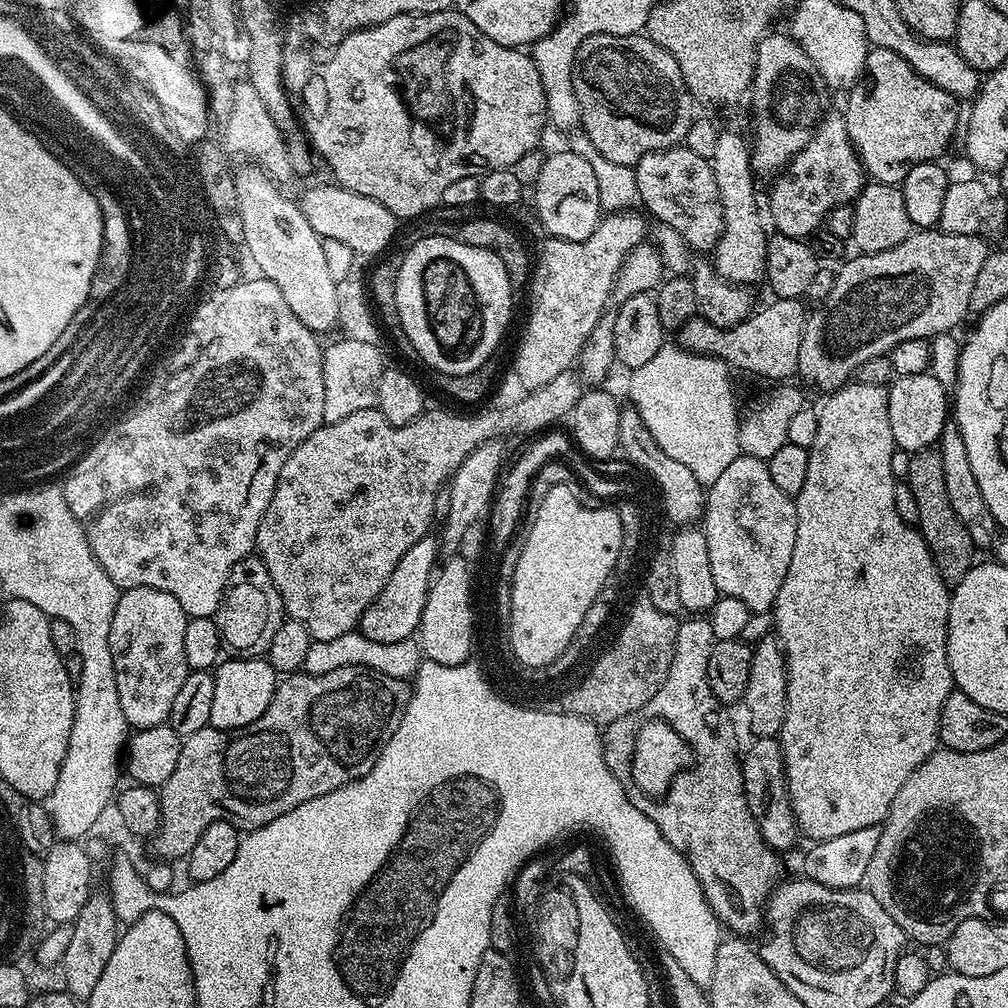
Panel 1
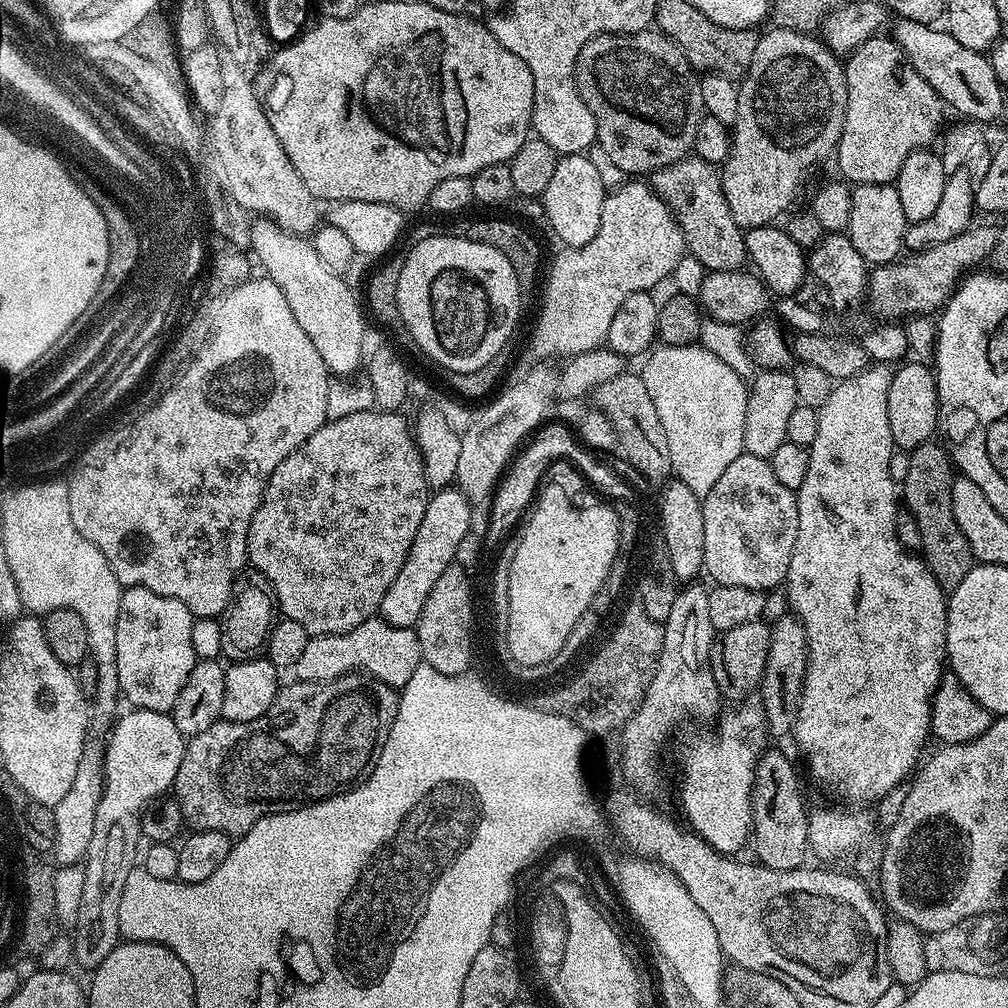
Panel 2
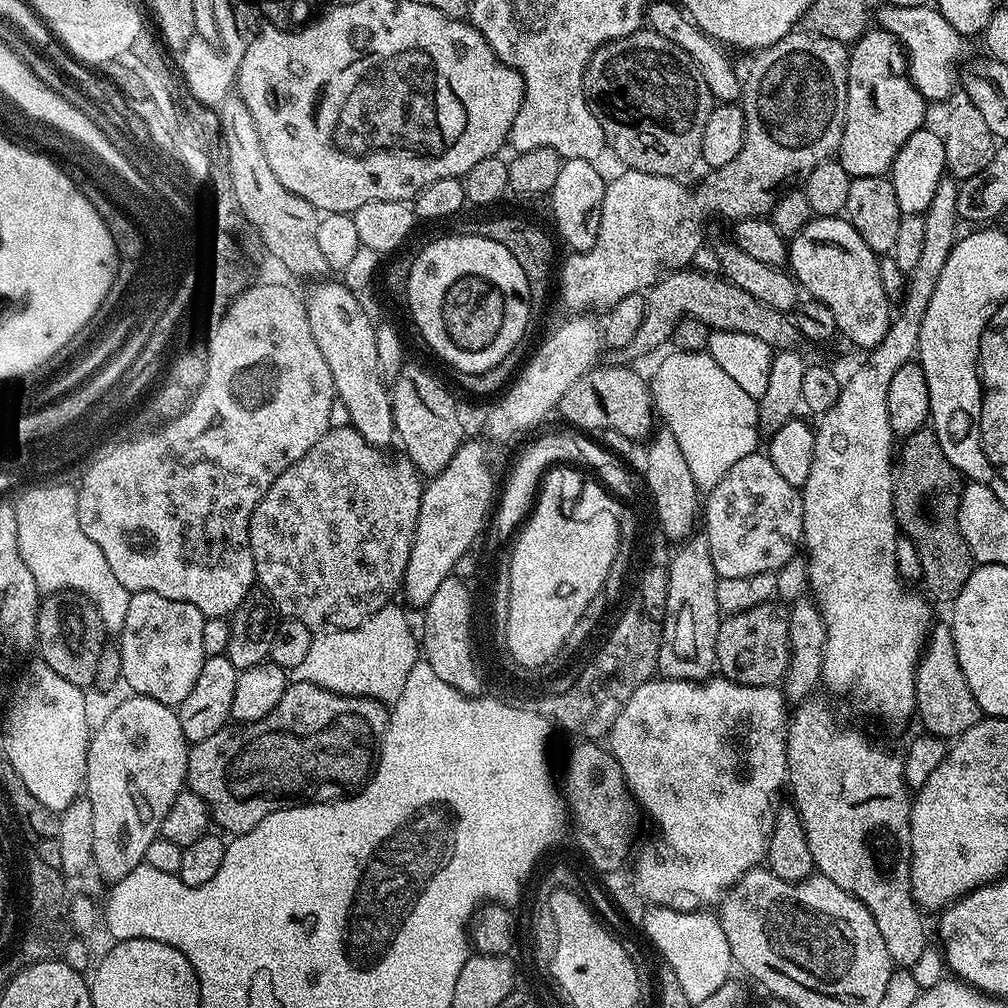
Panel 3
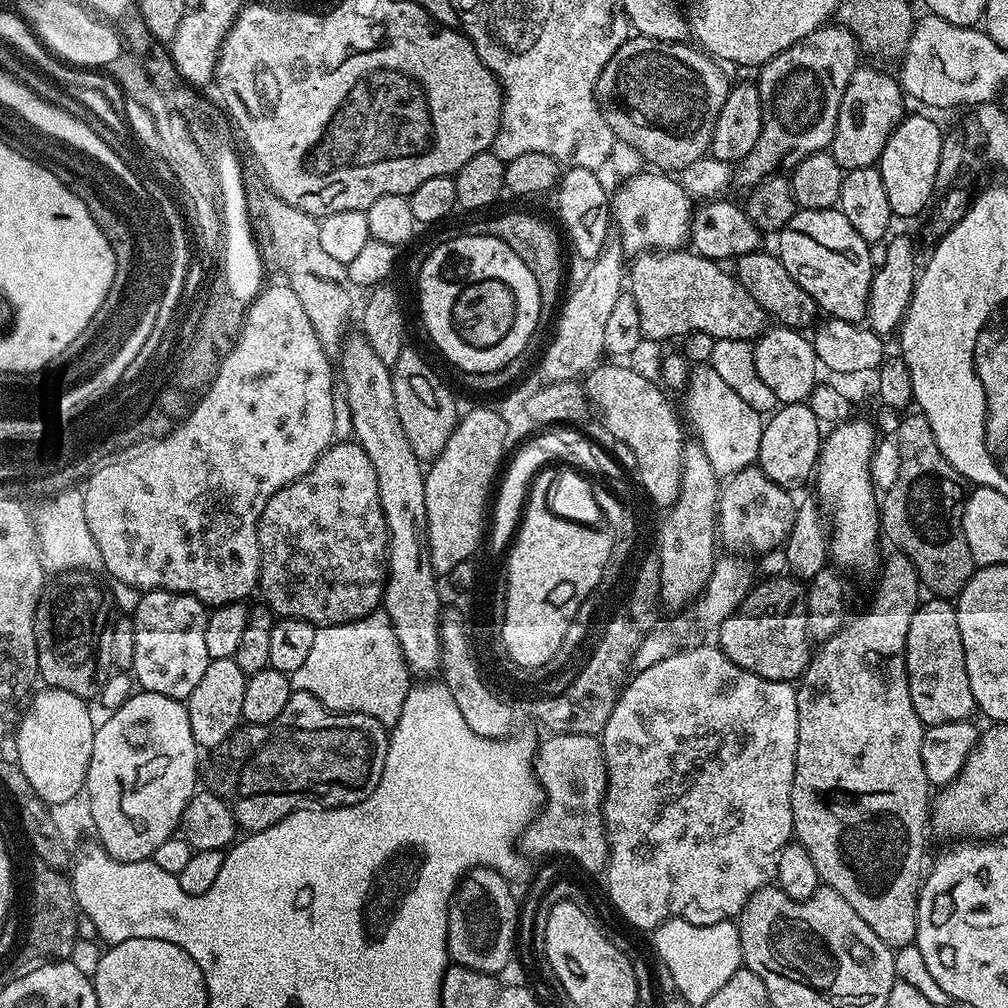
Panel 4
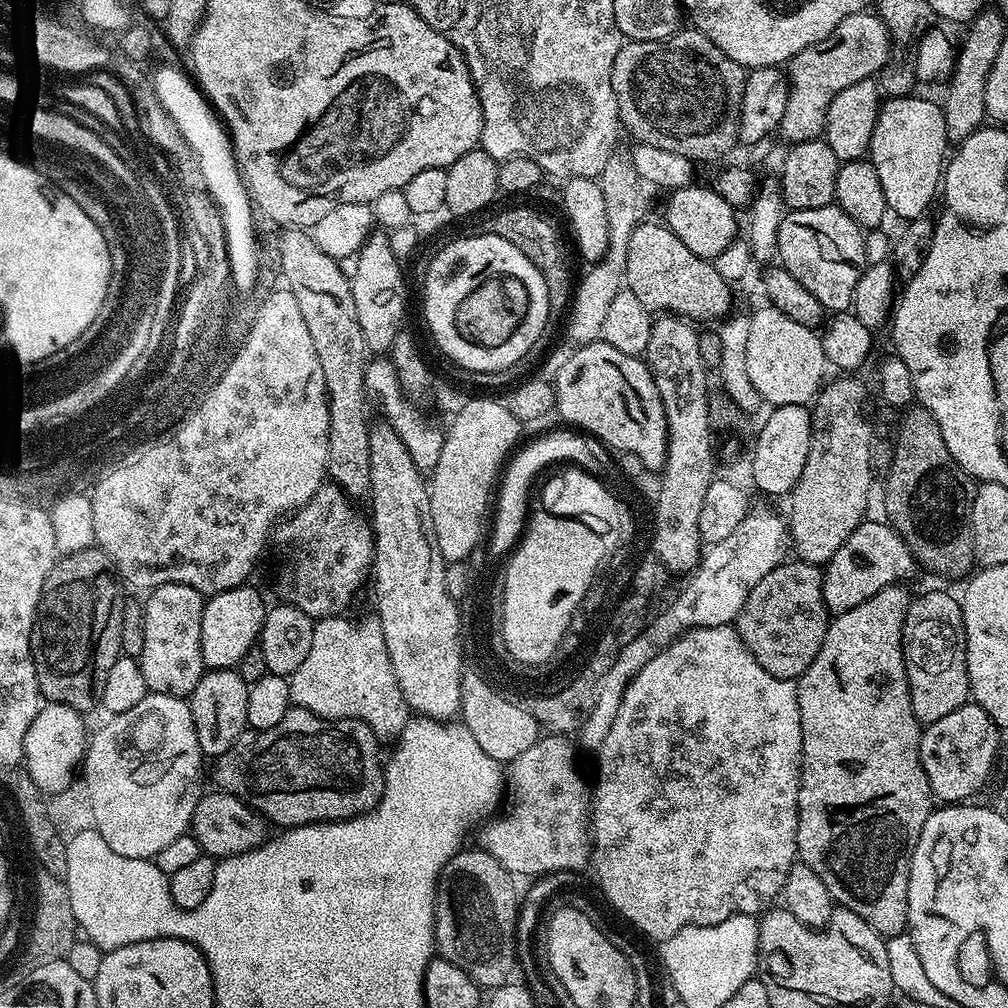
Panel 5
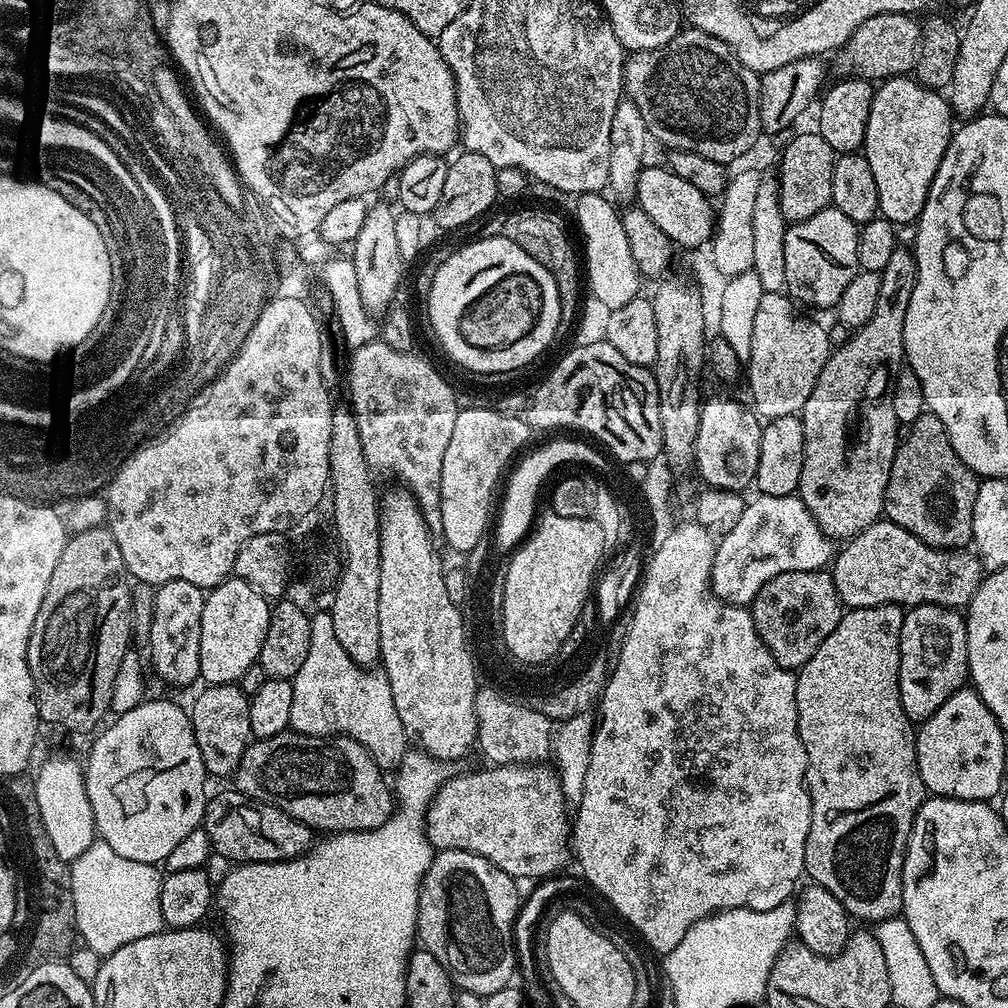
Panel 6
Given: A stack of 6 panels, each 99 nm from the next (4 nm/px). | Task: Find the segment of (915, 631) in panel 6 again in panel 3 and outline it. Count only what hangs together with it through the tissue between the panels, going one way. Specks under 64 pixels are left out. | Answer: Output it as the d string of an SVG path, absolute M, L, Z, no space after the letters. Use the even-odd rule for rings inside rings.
M947 623L939 624L929 631L916 667L915 715L918 720L920 716L924 723L925 733L941 738L955 738L977 724L982 713L974 694L970 694L970 686L966 686L966 674L962 674L962 666L958 666L951 627Z

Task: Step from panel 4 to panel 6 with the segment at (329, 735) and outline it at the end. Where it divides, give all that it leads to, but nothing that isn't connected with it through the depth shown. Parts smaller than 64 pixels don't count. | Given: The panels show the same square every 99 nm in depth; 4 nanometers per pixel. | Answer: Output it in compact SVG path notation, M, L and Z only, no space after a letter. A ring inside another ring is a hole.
M279 732L265 740L253 739L248 745L246 754L242 754L242 762L238 766L238 770L234 773L235 791L246 794L255 800L261 800L267 804L272 804L278 810L282 810L286 814L290 814L290 818L294 818L298 822L307 825L308 828L319 830L321 828L324 834L335 834L337 832L365 832L366 830L374 830L378 826L382 826L391 818L394 811L394 792L384 781L385 773L376 765L374 758L366 750L366 746L362 746L354 738L349 736L311 736L310 734L302 734L301 732Z

